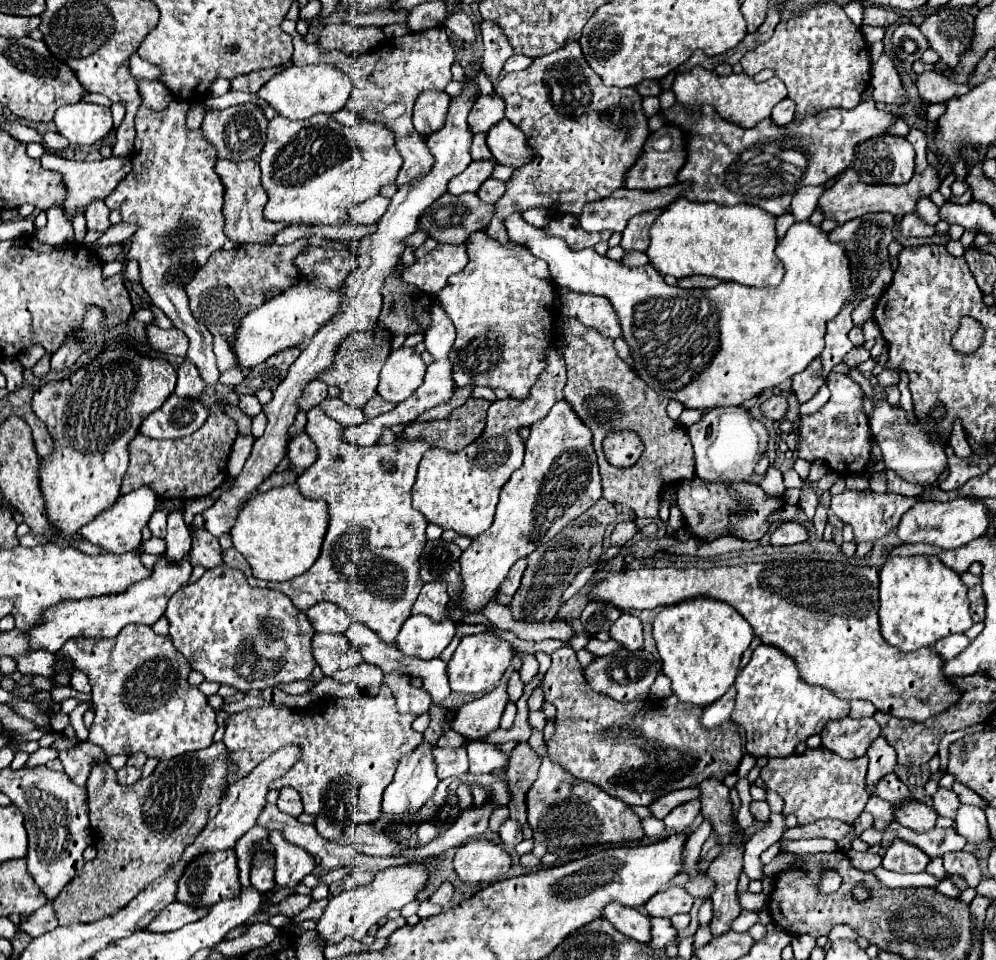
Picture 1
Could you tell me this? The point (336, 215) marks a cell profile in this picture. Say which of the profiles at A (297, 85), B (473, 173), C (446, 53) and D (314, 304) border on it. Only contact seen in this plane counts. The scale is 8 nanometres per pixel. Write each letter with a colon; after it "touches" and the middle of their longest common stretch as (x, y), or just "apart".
A: touches (302, 119)
B: apart
C: touches (395, 141)
D: apart

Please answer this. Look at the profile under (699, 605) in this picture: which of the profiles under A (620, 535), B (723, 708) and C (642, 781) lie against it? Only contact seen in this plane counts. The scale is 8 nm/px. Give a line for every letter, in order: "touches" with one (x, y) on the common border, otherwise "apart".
A: apart
B: touches (719, 698)
C: touches (686, 702)

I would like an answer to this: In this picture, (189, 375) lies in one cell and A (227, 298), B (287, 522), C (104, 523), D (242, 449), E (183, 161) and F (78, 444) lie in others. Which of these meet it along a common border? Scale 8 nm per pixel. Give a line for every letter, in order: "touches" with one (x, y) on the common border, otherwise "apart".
A: apart
B: apart
C: apart
D: apart
E: touches (197, 369)
F: touches (176, 380)

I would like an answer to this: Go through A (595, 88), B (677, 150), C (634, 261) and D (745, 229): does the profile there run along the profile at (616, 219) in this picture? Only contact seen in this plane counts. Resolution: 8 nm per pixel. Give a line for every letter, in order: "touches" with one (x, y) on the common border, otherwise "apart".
A: touches (598, 199)
B: touches (647, 190)
C: apart
D: touches (671, 202)

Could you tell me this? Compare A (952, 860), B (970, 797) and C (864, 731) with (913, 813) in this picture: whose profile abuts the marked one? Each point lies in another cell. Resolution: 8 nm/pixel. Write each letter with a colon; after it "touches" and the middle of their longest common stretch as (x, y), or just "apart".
A: apart
B: apart
C: apart

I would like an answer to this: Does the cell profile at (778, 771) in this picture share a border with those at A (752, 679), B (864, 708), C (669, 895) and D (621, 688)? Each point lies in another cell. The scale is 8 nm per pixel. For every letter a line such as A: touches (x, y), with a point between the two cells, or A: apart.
A: touches (782, 756)
B: apart
C: apart
D: apart

